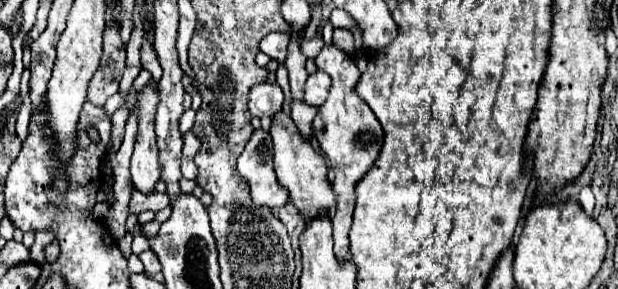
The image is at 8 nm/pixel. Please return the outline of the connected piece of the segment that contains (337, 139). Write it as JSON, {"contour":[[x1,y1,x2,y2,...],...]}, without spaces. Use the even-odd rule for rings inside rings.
{"contour":[[324,46,322,52,316,56,316,66,326,70,332,76,332,88,330,88,328,100,324,102,324,106,320,106,320,110,312,122,312,130,320,142,320,148,324,150,324,154,328,158,330,168,336,174,336,178,332,182,336,198,338,198,338,208,332,216,334,252,336,252,338,260,348,260,350,258,348,232,352,226,352,214,354,214,354,206,356,206,354,188,366,176,368,168,374,166,376,156,380,154,380,148,384,144,384,132,382,132,382,126,376,120,374,112,370,110,370,106,354,92,360,72,358,72,354,60,346,52,338,50,336,46]]}

